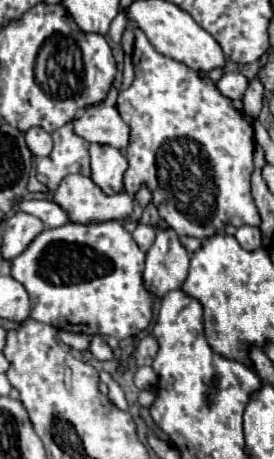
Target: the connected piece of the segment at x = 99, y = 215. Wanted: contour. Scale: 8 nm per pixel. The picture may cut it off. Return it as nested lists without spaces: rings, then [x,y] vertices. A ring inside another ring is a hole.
[[[67,175],[59,187],[53,191],[51,201],[57,203],[67,215],[69,215],[69,223],[81,223],[81,225],[89,225],[89,223],[101,223],[101,221],[123,221],[133,213],[133,197],[129,193],[119,193],[119,195],[107,195],[101,193],[101,189],[93,183],[91,177],[85,175]]]

